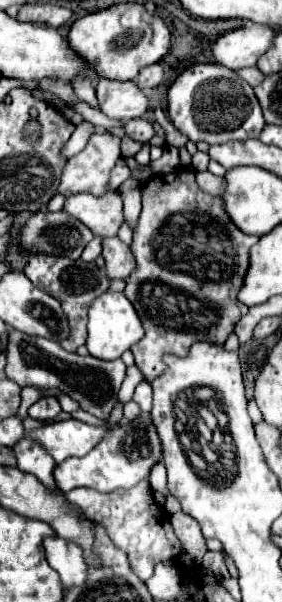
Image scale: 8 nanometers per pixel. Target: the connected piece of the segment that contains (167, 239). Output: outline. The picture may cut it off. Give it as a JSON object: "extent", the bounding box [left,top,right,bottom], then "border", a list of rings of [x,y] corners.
{"extent":[125,167,259,381],"border":[[[181,167],[163,177],[151,177],[143,187],[143,211],[133,229],[131,253],[135,255],[137,267],[127,277],[125,295],[133,303],[145,335],[137,341],[131,351],[139,371],[145,375],[145,381],[155,381],[165,373],[167,365],[163,363],[165,355],[185,357],[193,343],[225,343],[233,333],[237,321],[247,315],[249,307],[237,299],[237,293],[243,287],[243,279],[249,269],[249,249],[259,241],[255,235],[243,233],[225,211],[221,197],[211,197],[203,193],[195,181],[195,173],[187,167]]]}

